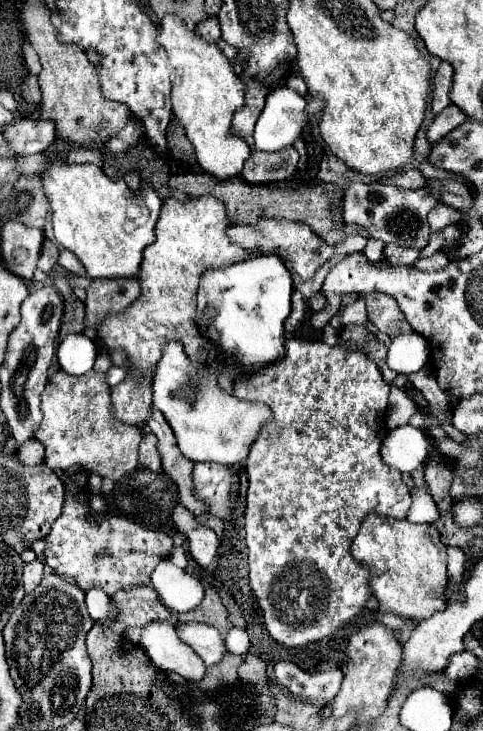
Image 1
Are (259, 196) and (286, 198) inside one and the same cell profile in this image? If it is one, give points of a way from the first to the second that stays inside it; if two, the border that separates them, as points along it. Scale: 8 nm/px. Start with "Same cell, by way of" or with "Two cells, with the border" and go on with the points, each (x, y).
Same cell, by way of (272, 198)

